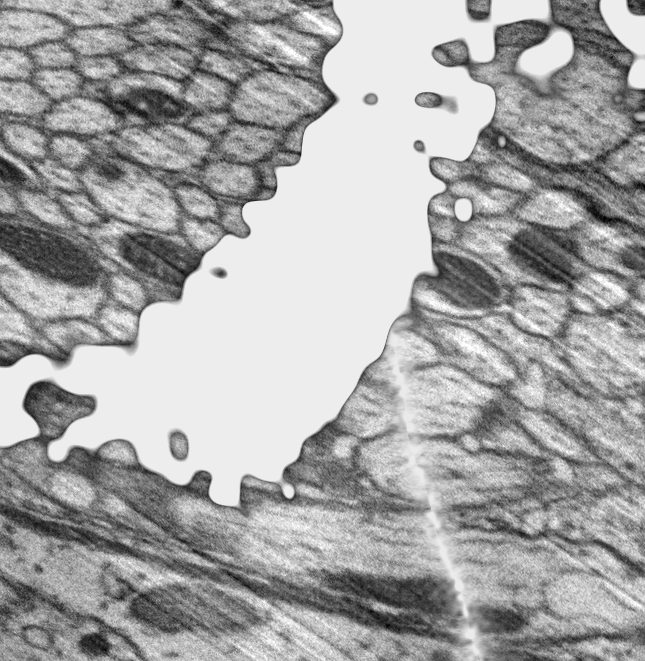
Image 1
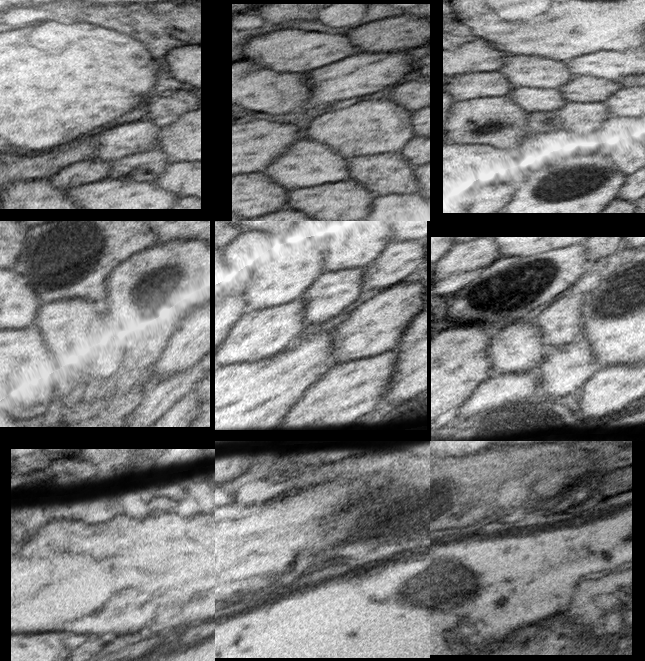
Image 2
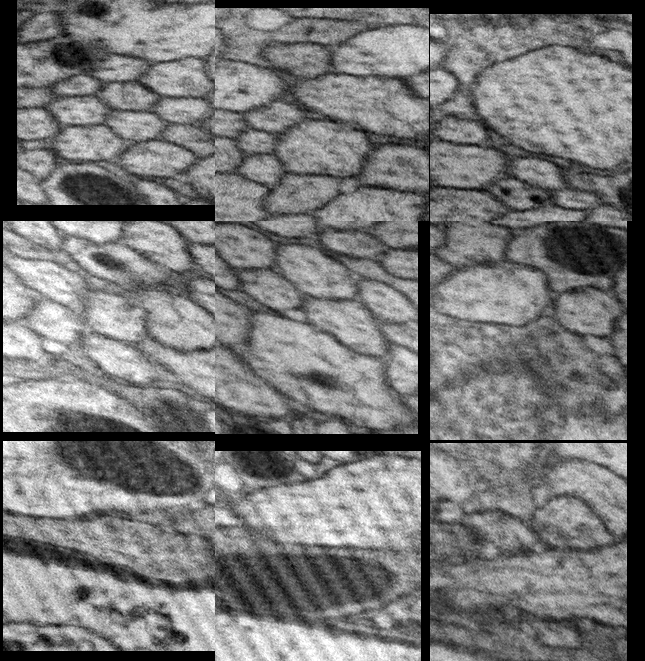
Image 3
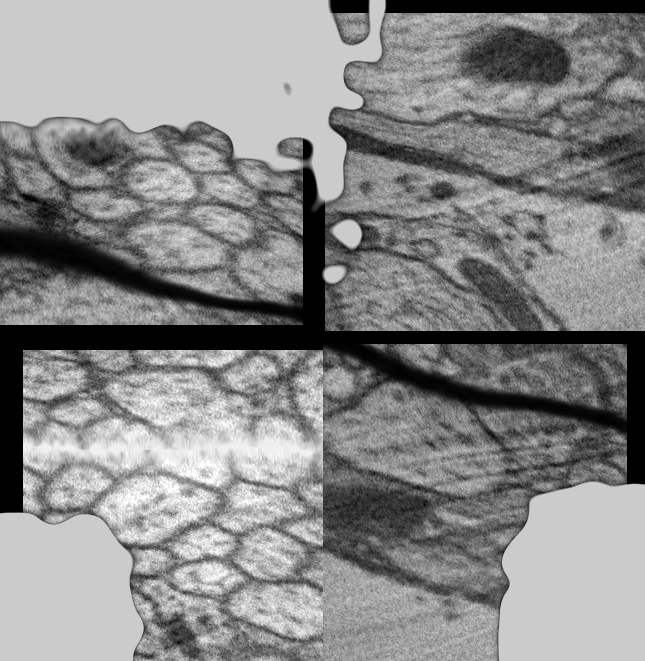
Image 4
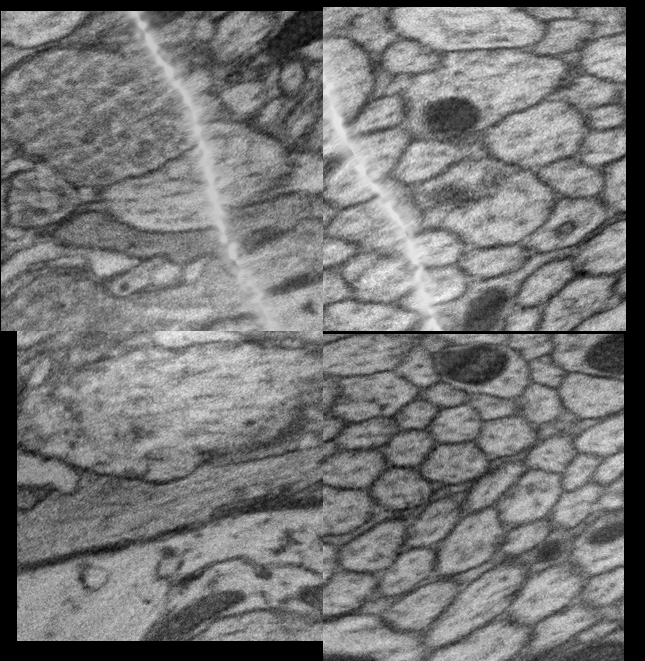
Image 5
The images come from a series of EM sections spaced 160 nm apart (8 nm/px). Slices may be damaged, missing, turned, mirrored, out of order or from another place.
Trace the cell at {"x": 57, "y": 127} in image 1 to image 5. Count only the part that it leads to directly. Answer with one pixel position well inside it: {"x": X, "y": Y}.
{"x": 398, "y": 490}

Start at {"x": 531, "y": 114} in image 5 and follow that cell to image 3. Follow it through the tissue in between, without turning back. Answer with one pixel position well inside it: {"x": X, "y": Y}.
{"x": 313, "y": 147}

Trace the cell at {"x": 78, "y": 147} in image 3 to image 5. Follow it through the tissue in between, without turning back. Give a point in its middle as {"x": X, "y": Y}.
{"x": 465, "y": 464}

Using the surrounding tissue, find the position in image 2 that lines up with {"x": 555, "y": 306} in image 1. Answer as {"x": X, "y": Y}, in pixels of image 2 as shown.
{"x": 71, "y": 312}

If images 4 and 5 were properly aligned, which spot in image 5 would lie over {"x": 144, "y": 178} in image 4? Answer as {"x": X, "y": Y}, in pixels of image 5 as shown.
{"x": 466, "y": 545}

